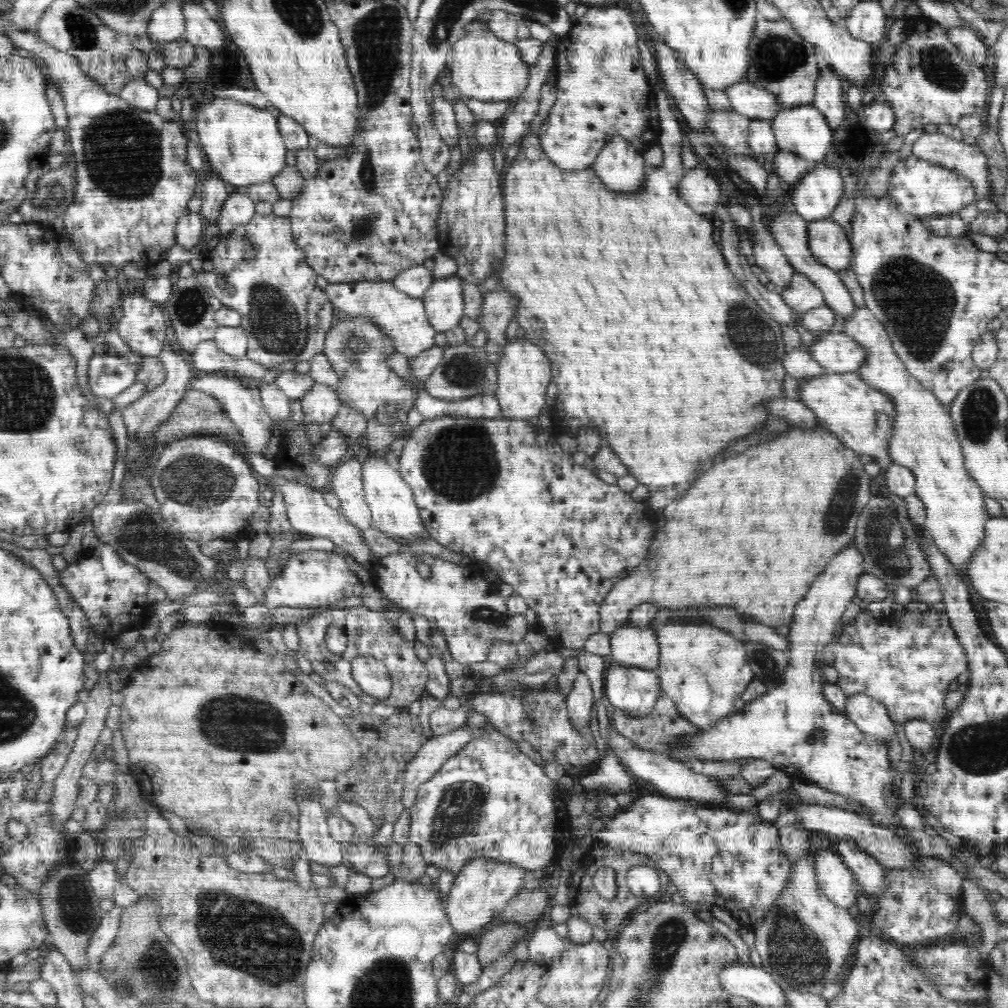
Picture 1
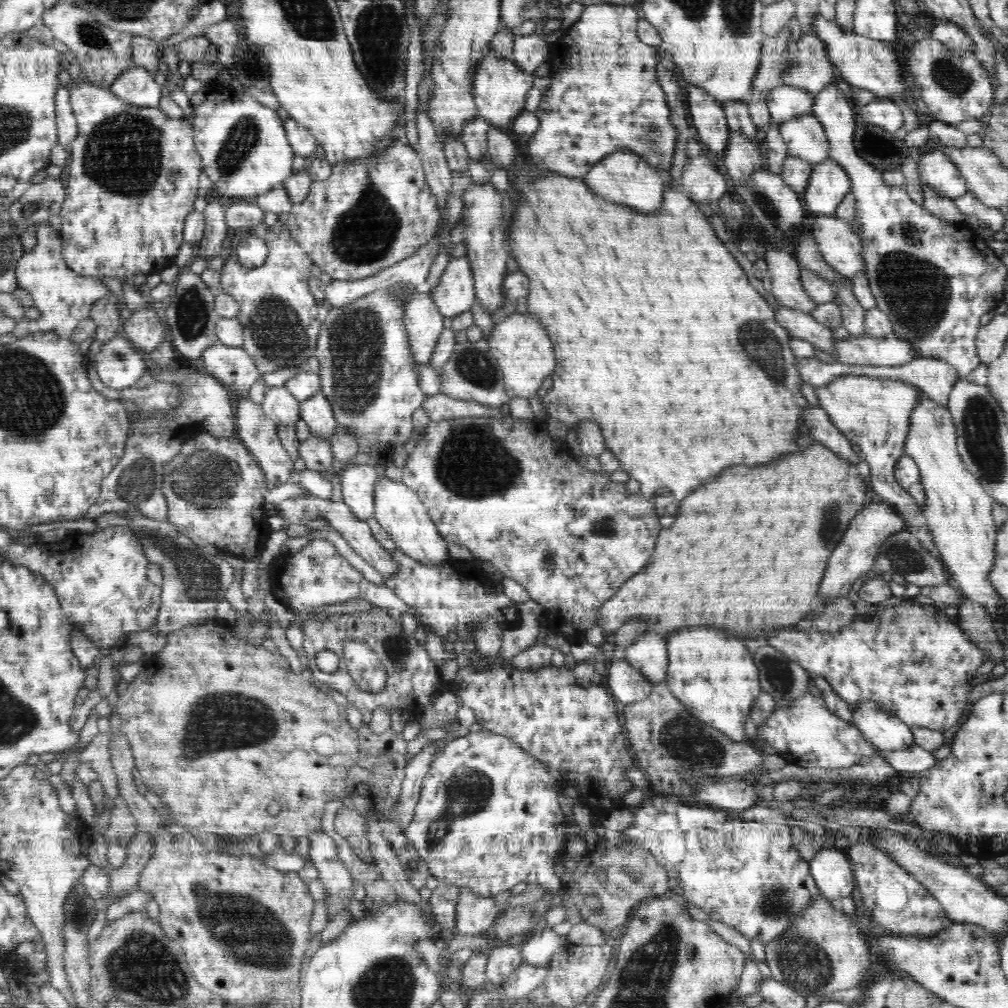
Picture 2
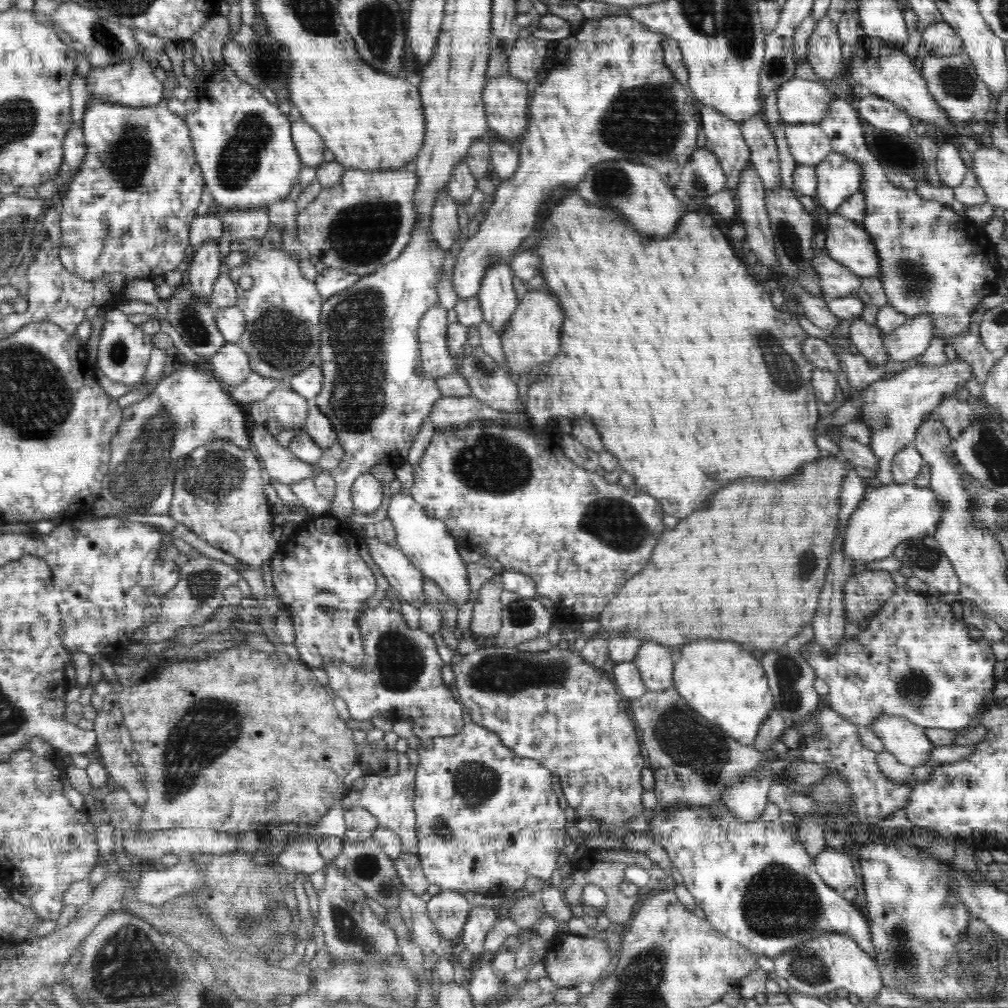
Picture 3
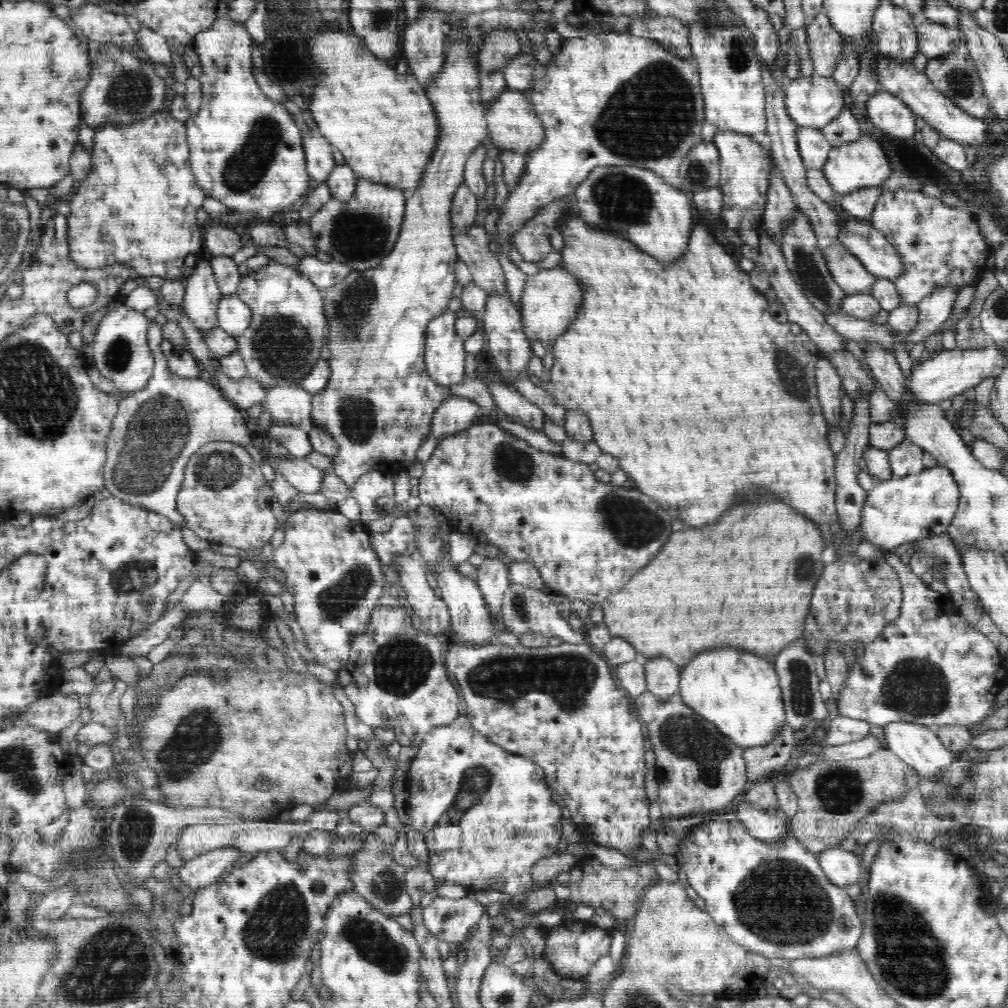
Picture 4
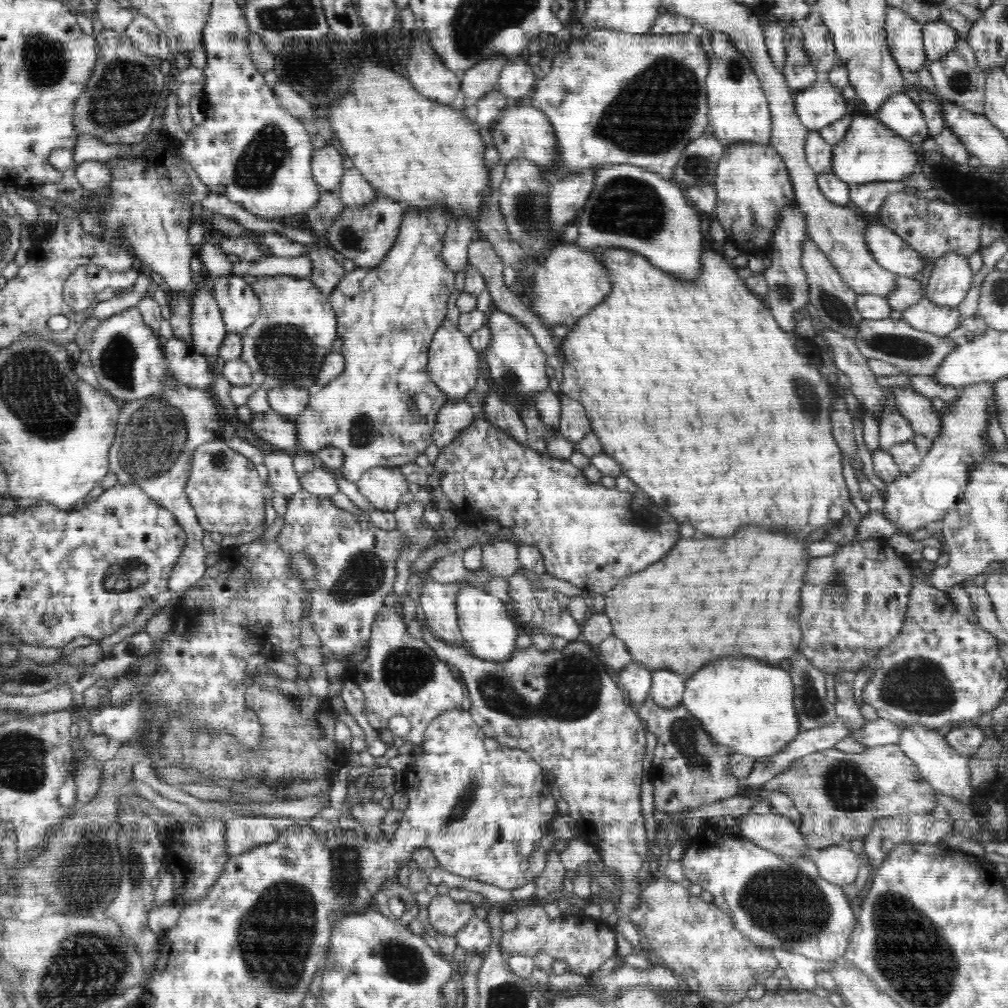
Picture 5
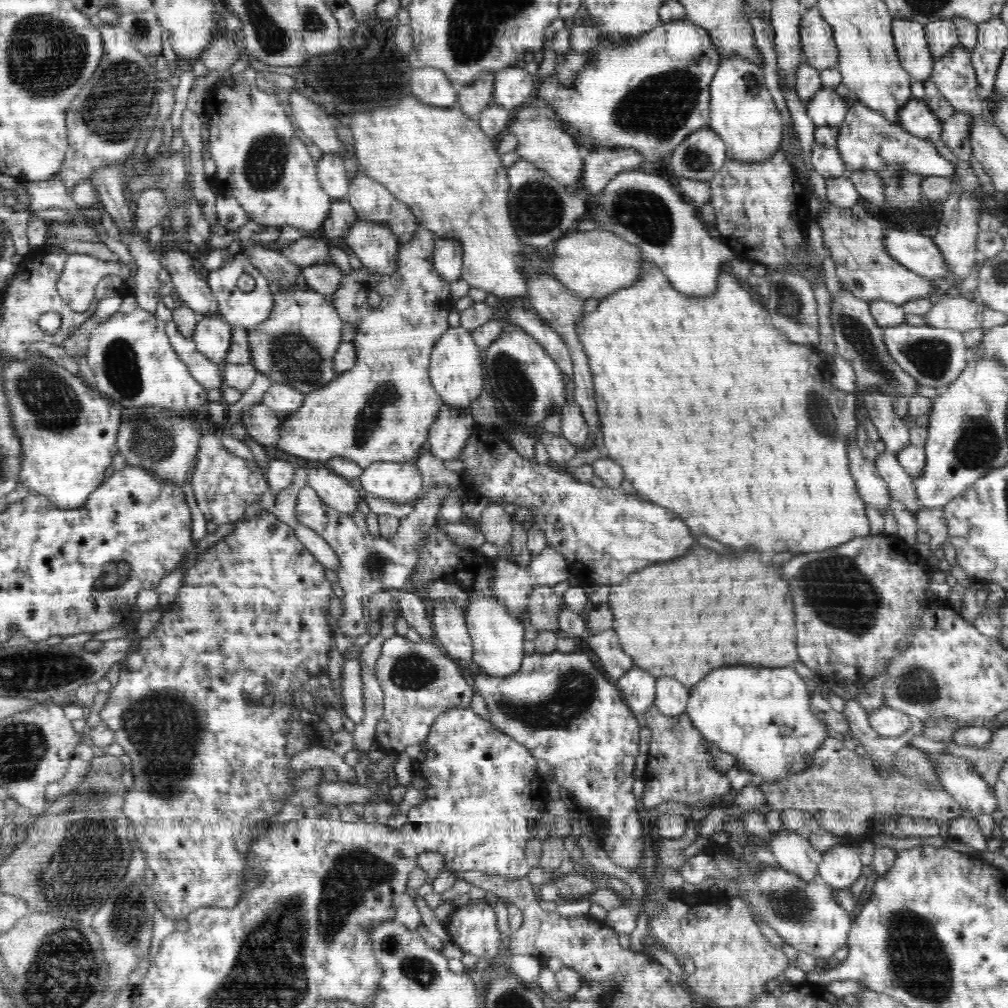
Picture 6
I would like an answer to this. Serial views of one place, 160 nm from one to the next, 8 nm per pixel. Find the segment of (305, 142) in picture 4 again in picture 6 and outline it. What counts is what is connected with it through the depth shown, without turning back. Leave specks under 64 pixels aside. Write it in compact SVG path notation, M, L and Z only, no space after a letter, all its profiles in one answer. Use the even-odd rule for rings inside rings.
M324 153L317 161L317 176L322 189L331 199L346 200L349 180L344 169L344 158L338 153Z

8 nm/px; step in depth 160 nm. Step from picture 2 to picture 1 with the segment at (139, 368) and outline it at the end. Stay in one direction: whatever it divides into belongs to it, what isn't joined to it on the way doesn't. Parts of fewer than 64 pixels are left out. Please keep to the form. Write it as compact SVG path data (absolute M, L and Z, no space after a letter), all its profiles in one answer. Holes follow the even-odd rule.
M113 350L93 355L89 360L89 390L100 398L116 398L135 383L135 365L131 358Z

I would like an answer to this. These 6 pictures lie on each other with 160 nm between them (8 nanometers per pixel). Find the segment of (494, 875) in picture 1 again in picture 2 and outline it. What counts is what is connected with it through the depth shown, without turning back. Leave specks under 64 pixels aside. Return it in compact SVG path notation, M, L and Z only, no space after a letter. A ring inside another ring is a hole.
M460 887L454 931L472 936L485 934L501 911L493 897L483 897L466 887Z

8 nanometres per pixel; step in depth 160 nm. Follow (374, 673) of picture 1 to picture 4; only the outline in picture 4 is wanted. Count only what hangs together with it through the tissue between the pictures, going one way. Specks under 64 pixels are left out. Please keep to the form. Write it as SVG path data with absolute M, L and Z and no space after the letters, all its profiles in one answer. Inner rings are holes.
M302 507L299 511L287 518L287 523L284 525L283 529L286 531L284 543L273 552L273 561L276 568L284 572L287 591L294 597L295 621L300 624L308 650L310 650L310 652L314 654L314 657L316 657L316 663L318 663L318 665L325 666L331 671L338 671L340 668L349 664L352 656L353 639L360 636L366 630L369 620L371 619L372 611L379 605L380 598L387 593L385 574L383 573L384 566L380 563L378 555L374 553L372 539L370 539L370 532L364 528L361 520L350 521L337 510L326 512L324 509Z

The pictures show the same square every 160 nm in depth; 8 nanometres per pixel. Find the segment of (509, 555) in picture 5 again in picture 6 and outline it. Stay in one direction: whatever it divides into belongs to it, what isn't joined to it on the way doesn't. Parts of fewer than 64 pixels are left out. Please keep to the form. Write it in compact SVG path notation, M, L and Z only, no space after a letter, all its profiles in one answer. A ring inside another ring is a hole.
M488 501L479 525L484 541L497 546L500 553L508 551L513 535L512 517L504 509L504 506Z

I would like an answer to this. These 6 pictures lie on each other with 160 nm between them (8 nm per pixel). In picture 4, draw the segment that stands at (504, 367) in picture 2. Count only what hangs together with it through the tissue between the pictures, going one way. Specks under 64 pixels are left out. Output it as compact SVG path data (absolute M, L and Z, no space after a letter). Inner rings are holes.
M561 265L553 269L540 269L537 274L530 275L526 279L526 288L520 298L520 314L522 319L522 331L529 342L537 340L544 346L554 344L558 336L568 330L572 320L576 318L576 312L580 308L582 300L582 287L575 276L572 276Z

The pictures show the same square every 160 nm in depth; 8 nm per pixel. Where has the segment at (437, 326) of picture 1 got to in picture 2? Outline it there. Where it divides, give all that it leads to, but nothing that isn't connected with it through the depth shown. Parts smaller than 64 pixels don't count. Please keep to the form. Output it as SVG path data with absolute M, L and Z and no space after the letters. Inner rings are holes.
M450 258L438 285L428 293L444 318L454 318L466 310L471 310L477 298L467 258Z

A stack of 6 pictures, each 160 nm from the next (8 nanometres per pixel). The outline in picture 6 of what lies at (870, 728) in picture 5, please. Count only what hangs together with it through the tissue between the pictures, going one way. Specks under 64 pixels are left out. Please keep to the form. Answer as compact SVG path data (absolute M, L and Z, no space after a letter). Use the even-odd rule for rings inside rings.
M886 706L869 714L869 723L883 738L900 736L908 730L915 730L916 725L907 714Z

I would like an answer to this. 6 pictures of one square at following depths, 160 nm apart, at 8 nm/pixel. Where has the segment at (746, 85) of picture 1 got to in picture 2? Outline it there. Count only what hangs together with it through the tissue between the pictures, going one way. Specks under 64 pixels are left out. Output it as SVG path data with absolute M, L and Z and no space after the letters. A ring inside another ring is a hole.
M795 86L773 88L768 96L768 109L775 123L813 112L815 98Z

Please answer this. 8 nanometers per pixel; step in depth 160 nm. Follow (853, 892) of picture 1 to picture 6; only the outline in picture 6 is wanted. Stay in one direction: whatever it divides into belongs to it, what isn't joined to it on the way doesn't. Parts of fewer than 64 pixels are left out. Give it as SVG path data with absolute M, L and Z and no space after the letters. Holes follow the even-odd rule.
M836 845L823 852L818 863L820 882L832 888L851 888L857 878L862 876L864 865L854 847Z

